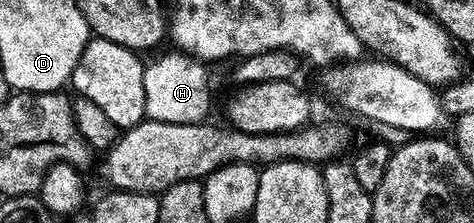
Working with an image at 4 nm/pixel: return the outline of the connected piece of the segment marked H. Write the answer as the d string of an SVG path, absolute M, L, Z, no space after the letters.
M180 50L168 52L144 67L146 114L149 121L186 124L205 121L210 108L210 78L203 61Z

